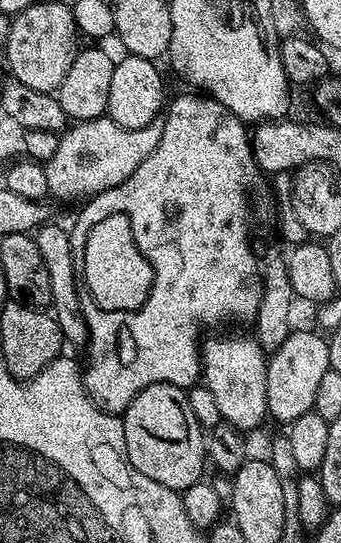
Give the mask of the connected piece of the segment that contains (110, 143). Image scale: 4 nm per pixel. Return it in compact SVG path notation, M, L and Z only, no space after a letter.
M109 116L93 118L91 122L74 122L59 137L54 155L44 163L50 194L58 198L88 200L95 194L104 193L108 188L119 186L121 182L128 180L128 176L132 176L132 172L136 172L136 168L140 168L140 164L144 164L144 160L148 160L148 156L152 156L152 152L160 144L160 136L164 136L161 117L154 118L152 124L144 128L120 128L120 124L116 124Z

